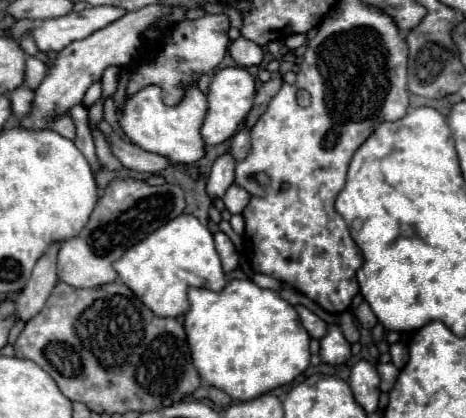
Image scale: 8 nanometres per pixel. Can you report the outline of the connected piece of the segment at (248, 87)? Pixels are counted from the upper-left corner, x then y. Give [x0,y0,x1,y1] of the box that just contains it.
[201,67,257,145]

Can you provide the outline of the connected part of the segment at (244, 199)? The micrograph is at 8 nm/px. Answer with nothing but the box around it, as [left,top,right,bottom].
[223,183,251,213]

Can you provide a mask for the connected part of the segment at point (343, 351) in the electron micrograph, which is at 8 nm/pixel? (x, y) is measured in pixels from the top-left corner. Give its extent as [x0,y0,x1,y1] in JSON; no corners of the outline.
[321,325,351,365]

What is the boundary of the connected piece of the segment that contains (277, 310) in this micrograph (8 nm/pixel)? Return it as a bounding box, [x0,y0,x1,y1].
[185,281,309,401]

